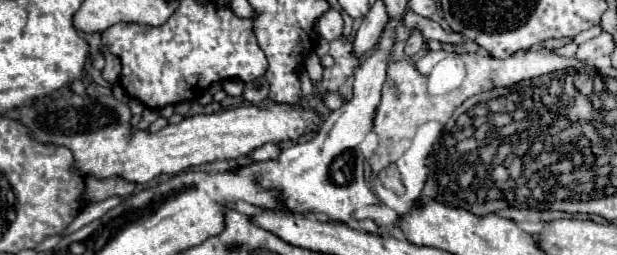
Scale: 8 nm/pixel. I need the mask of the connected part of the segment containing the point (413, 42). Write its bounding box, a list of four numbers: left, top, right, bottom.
[404,30,424,58]

